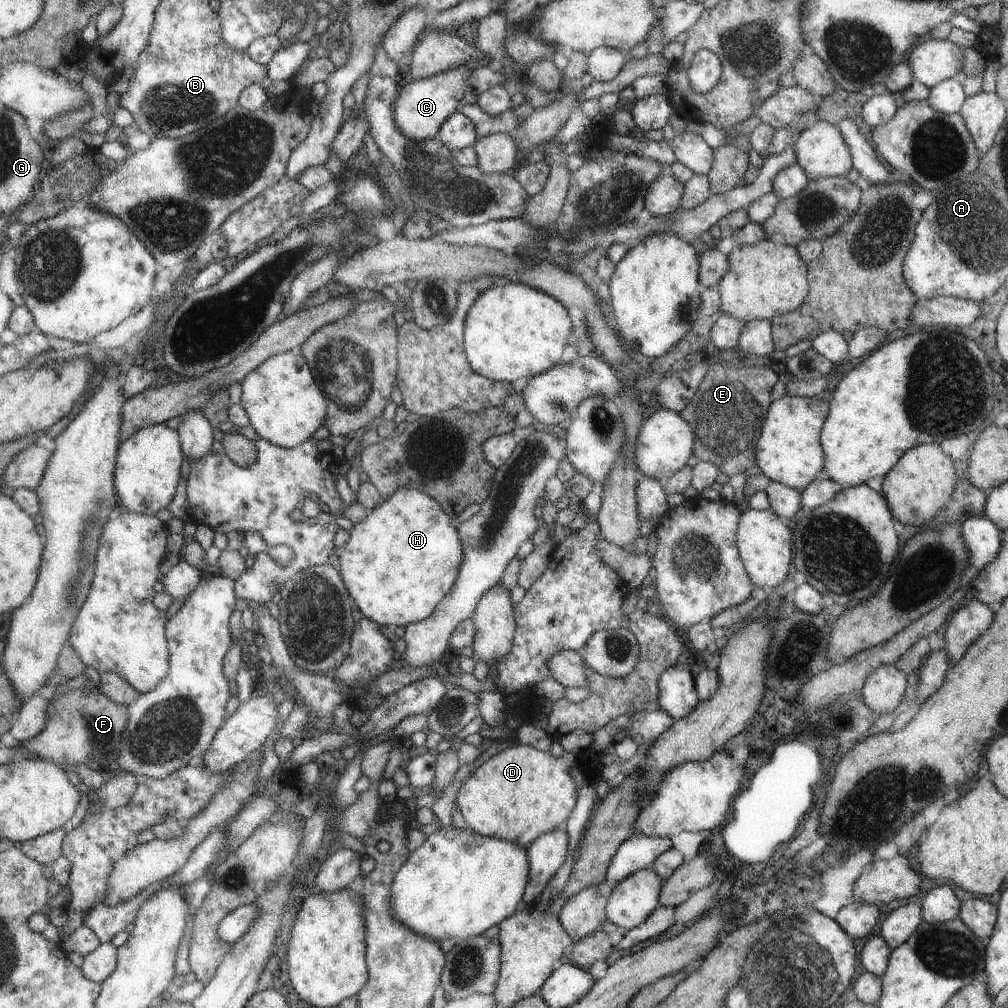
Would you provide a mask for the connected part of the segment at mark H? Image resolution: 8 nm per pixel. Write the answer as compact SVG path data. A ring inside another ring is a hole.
M417 488L398 491L371 511L370 516L358 523L350 534L347 545L339 552L337 563L360 610L377 624L397 628L423 622L435 614L460 580L466 554L459 528L452 524L452 516L440 501Z

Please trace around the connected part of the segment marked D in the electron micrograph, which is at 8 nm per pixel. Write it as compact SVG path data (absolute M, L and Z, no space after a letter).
M515 743L476 768L462 784L456 802L461 806L469 828L476 834L508 840L527 848L542 834L565 824L576 806L579 793L568 771L575 764L575 753L565 752L557 758L549 751Z

